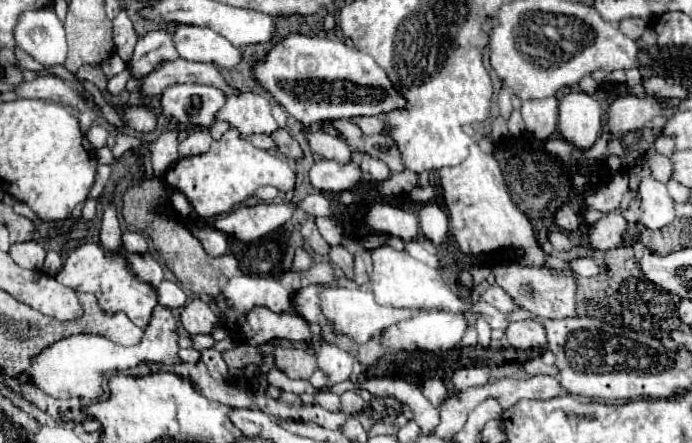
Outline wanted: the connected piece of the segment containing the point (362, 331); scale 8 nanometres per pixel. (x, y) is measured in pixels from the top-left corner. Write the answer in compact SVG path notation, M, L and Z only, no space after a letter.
M326 286L320 292L320 306L322 306L322 314L326 316L326 320L330 322L332 330L336 334L344 334L348 338L352 338L354 342L368 342L372 336L376 336L382 328L388 328L390 324L396 324L400 320L406 320L410 316L414 316L418 310L406 310L406 308L388 308L388 306L380 306L370 290L364 288L334 288L334 286Z

